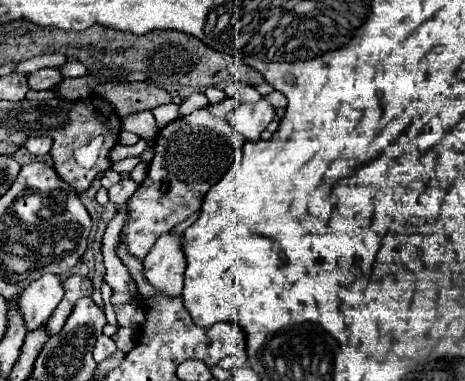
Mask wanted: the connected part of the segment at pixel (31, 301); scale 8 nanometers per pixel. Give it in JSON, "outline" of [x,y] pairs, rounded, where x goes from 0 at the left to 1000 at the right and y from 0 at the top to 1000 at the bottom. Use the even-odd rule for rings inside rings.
{"outline":[[[90,724],[73,735],[34,787],[34,803],[52,835],[52,856],[60,871],[95,856],[95,840],[112,824],[112,814],[129,798],[138,777],[129,724]]]}

